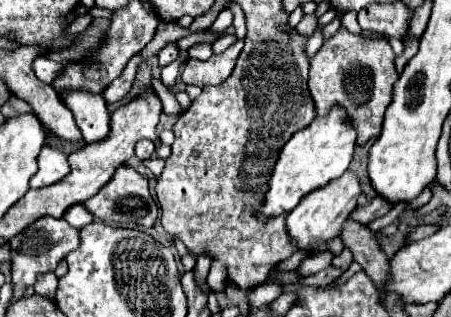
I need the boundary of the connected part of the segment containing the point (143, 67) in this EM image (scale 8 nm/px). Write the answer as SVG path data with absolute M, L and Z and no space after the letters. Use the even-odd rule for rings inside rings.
M142 63L139 66L136 78L129 93L119 102L107 104L109 113L112 114L120 106L128 104L131 100L135 99L135 97L137 97L144 89L150 89L154 92L151 85L151 77L151 67L146 63Z

